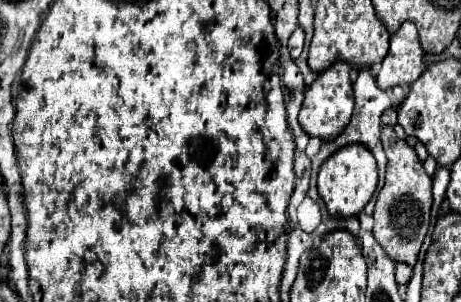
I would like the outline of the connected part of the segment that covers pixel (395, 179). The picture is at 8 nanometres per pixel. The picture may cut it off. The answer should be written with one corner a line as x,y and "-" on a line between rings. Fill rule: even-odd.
392,127
382,129
382,145
388,157
388,171
386,171
386,185
382,187
374,207
372,233
392,261
414,267
418,261
420,245
424,241
424,235
430,223
432,179
426,175
414,149
408,147
402,139
398,139

